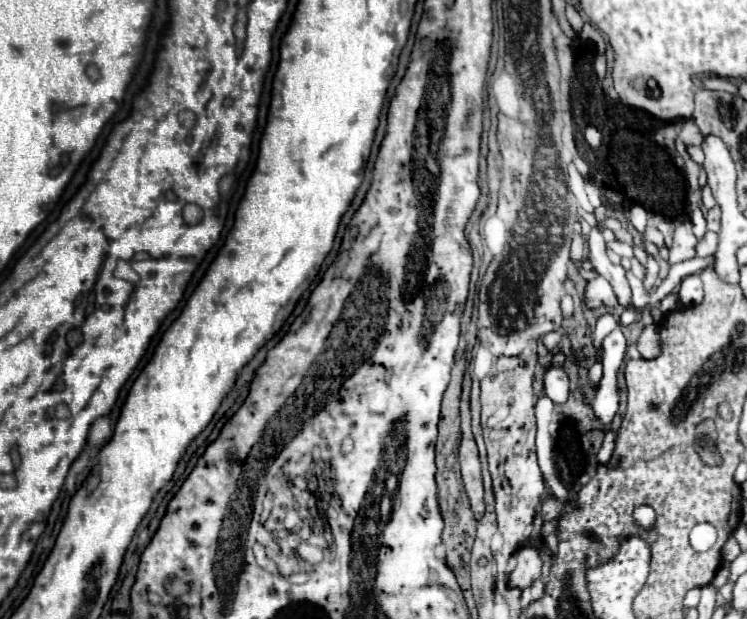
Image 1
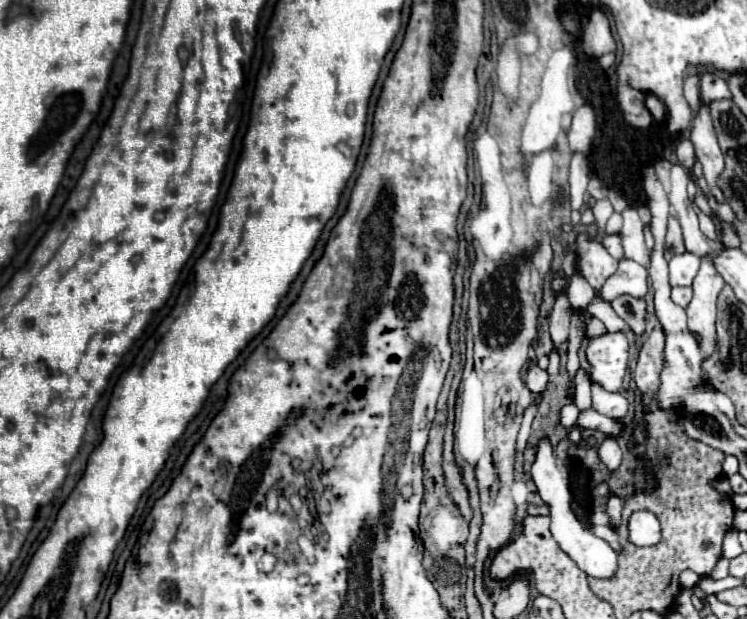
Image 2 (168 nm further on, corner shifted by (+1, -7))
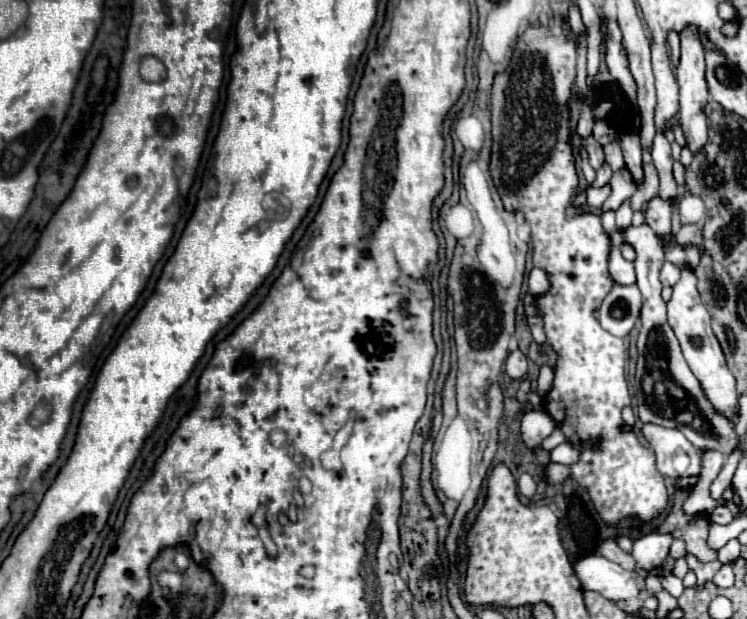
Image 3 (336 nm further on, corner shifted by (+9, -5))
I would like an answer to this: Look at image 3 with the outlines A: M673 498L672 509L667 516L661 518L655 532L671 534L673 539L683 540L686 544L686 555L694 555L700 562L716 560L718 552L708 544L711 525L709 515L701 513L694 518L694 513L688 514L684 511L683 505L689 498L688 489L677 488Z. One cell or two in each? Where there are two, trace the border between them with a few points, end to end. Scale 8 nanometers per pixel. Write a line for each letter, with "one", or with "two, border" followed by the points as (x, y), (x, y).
A: one

